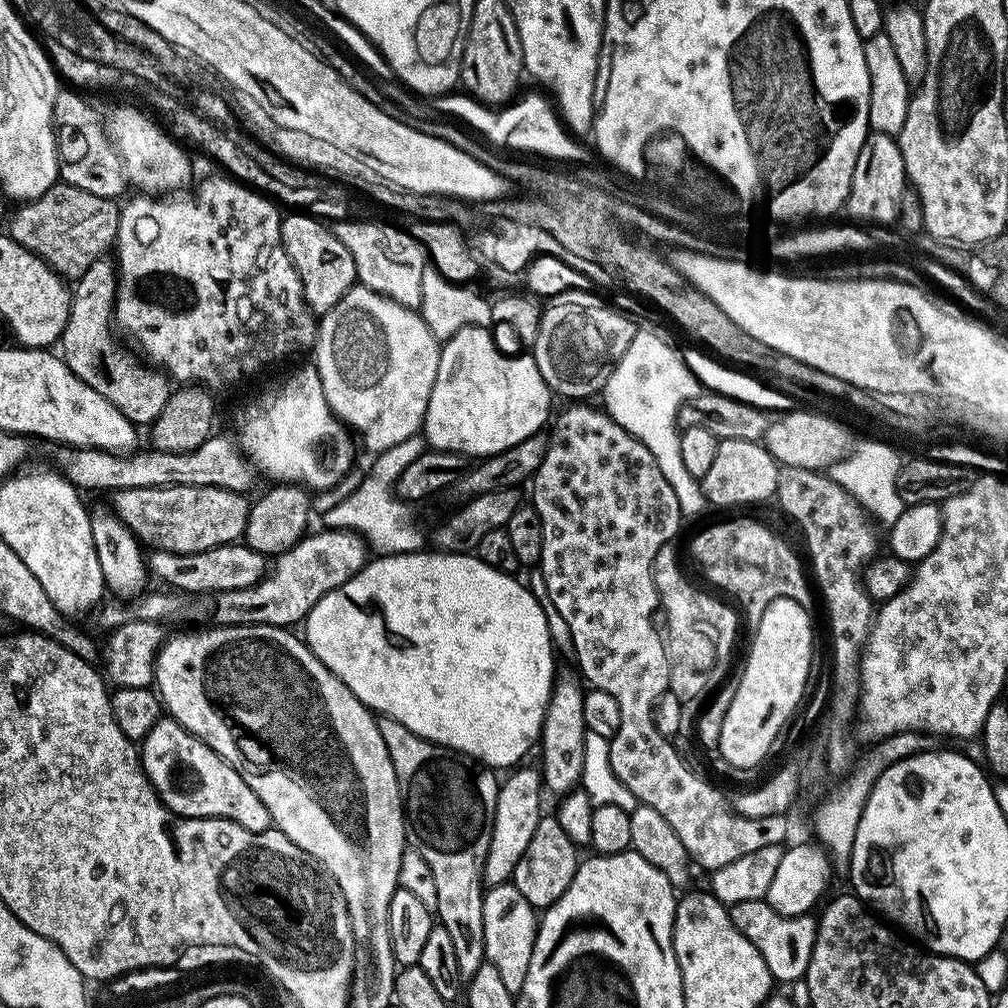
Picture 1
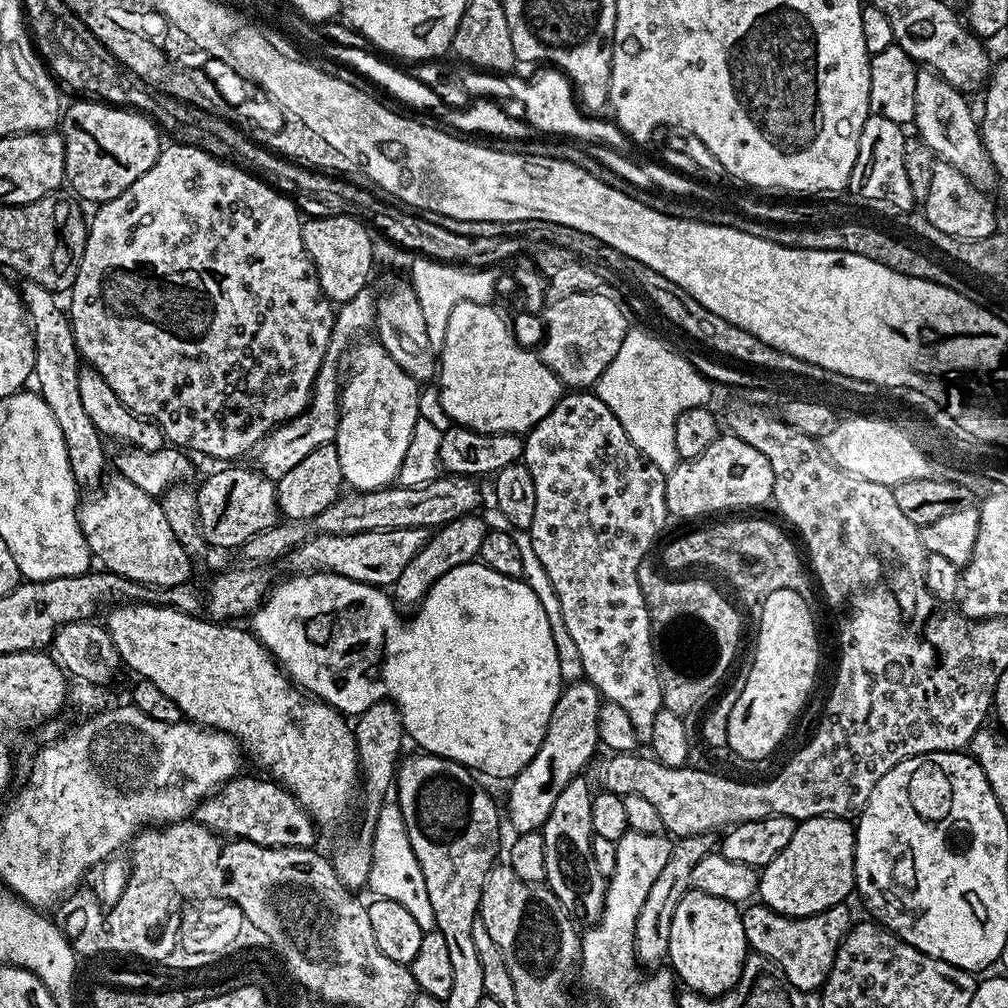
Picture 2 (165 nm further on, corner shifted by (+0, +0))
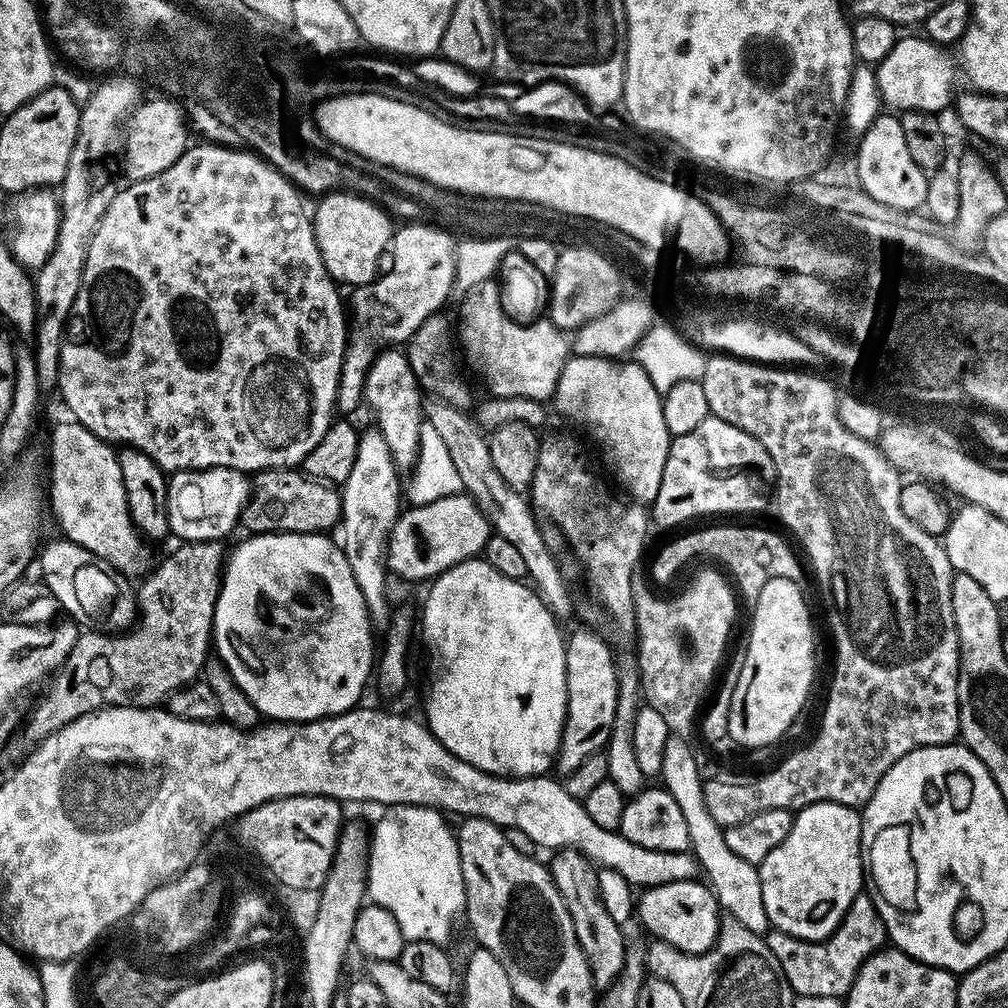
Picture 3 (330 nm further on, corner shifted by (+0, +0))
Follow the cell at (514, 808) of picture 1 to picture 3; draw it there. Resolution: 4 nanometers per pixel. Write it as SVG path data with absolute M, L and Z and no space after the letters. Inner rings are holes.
M580 628L564 645L566 658L566 718L560 739L560 751L554 761L555 771L567 778L590 758L590 754L607 749L610 730L614 730L614 714L618 710L618 660L612 648L596 632Z

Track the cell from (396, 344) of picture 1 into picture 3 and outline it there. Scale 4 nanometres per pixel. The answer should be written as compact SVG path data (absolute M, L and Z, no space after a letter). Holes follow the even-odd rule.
M375 438L369 442L361 442L358 446L358 454L354 458L354 470L350 470L350 478L342 485L342 499L340 502L340 514L342 523L339 525L339 543L346 554L346 562L350 562L350 570L354 574L354 582L358 582L358 590L362 592L362 598L366 604L368 617L372 619L373 625L377 629L383 630L388 627L388 580L390 573L386 563L388 555L388 536L392 533L392 527L396 524L396 518L402 511L400 504L400 492L402 496L402 480L398 475L398 469L394 458L390 454L390 448L386 446L383 438Z

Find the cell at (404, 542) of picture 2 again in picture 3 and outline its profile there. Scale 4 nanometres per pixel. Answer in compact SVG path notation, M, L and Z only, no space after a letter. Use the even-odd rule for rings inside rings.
M467 494L439 496L434 502L405 507L388 536L388 571L393 577L401 576L404 580L431 582L446 570L477 559L483 553L489 535L487 518Z

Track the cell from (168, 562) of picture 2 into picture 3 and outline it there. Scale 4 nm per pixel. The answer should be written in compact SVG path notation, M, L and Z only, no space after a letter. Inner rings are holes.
M65 418L61 424L53 426L52 437L48 440L48 480L52 483L46 488L47 495L48 492L52 495L52 512L64 531L61 533L67 539L90 550L92 556L104 560L125 577L139 577L149 571L150 563L148 564L148 552L144 549L145 541L136 531L129 516L125 487L122 486L122 466L117 449L113 445L107 440L98 439L93 432L86 430L86 426L77 424L71 418Z

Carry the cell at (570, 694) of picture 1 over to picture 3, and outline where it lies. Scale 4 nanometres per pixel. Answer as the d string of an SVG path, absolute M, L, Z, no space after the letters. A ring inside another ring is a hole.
M564 848L555 851L548 869L552 881L566 903L574 924L575 937L578 938L580 949L583 950L587 964L590 966L591 978L597 991L606 992L619 977L625 960L626 939L622 936L623 929L612 920L601 900L597 884L597 867L587 856L575 848Z

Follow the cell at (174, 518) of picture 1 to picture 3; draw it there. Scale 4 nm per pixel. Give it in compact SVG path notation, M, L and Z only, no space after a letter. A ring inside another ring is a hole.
M267 468L266 471L257 472L251 477L250 495L240 514L240 524L248 534L261 532L328 534L341 523L341 499L341 493L333 485L323 480L315 480L314 477L296 468Z

